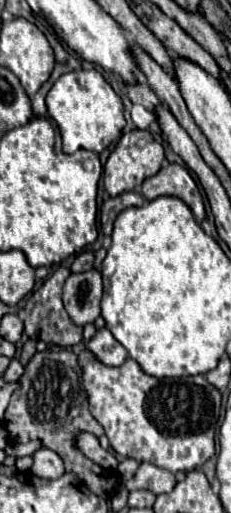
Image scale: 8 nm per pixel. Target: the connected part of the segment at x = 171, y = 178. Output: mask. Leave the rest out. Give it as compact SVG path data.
M168 163L156 175L148 177L142 183L142 197L144 199L152 201L162 195L172 195L172 197L182 199L190 207L190 211L194 213L196 221L198 223L204 221L206 211L204 211L202 195L198 191L194 179L190 177L190 173L184 167L180 167L176 163Z

